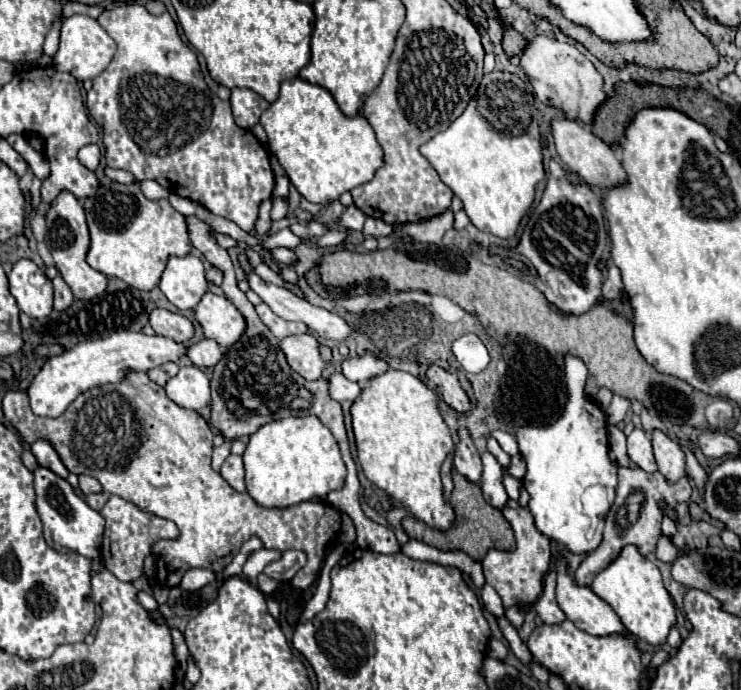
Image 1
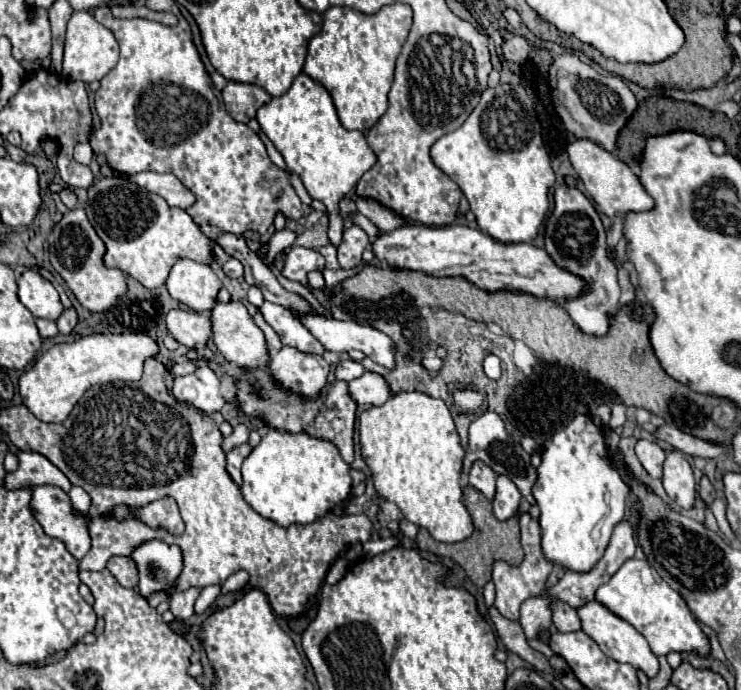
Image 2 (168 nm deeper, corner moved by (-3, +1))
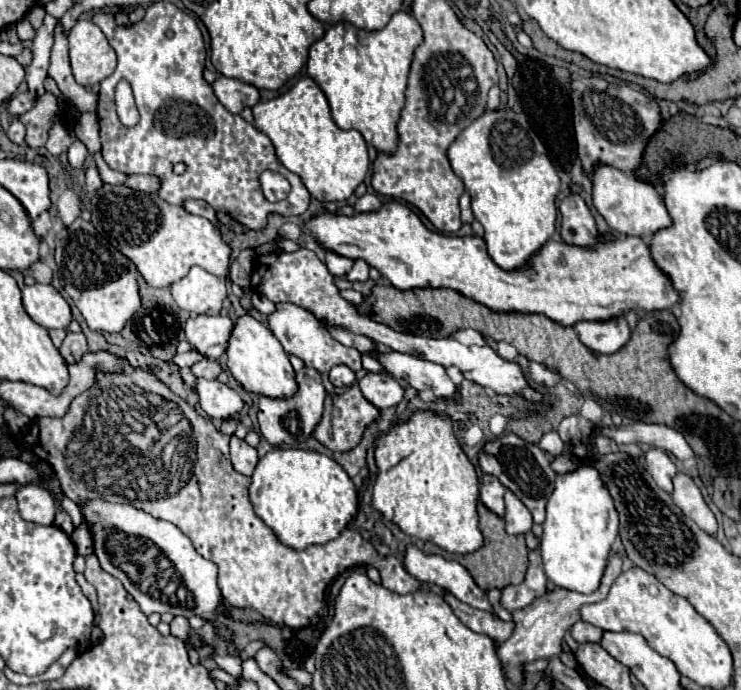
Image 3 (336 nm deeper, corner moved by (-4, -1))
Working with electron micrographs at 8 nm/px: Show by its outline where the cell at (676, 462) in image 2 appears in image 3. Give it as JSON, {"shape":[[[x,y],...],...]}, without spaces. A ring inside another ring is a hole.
{"shape":[[[678,473],[674,477],[674,493],[672,493],[672,499],[684,511],[686,517],[694,519],[694,523],[702,531],[706,531],[708,535],[716,535],[718,521],[716,521],[714,513],[710,511],[710,507],[704,503],[704,497],[702,497],[700,489],[696,487],[696,483],[688,475]]]}

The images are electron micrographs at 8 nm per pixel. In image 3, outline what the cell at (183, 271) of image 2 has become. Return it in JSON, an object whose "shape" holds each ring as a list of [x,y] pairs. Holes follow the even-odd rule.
{"shape":[[[192,267],[190,273],[170,289],[178,307],[196,315],[218,315],[226,299],[226,283],[202,267]]]}

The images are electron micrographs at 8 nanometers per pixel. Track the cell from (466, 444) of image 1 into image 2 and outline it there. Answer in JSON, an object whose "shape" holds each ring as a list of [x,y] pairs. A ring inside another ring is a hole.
{"shape":[[[475,461],[469,471],[469,485],[479,489],[487,499],[493,499],[495,477],[497,477],[497,473],[493,473],[493,469],[489,469],[483,461]]]}

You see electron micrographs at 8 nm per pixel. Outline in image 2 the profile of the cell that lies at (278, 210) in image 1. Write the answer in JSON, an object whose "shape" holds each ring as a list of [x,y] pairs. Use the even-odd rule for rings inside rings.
{"shape":[[[291,229],[275,231],[275,233],[269,237],[269,241],[267,241],[269,247],[267,247],[267,253],[261,255],[261,261],[265,261],[265,265],[271,265],[273,259],[277,257],[277,253],[285,251],[287,247],[291,247],[291,245],[295,243],[295,239],[297,239],[297,233],[291,231]]]}

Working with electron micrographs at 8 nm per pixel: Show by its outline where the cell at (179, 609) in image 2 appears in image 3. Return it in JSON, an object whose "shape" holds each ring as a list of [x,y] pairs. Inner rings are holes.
{"shape":[[[174,617],[174,621],[170,623],[170,633],[182,641],[188,639],[188,633],[190,633],[190,627],[188,627],[188,621],[184,617]]]}

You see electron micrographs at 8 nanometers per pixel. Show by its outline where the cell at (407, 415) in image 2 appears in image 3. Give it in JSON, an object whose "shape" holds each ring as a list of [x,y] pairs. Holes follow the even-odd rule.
{"shape":[[[418,411],[410,421],[394,425],[376,441],[378,477],[372,505],[412,539],[432,541],[450,553],[474,553],[484,543],[476,511],[480,481],[476,467],[458,451],[462,449],[448,417]]]}

